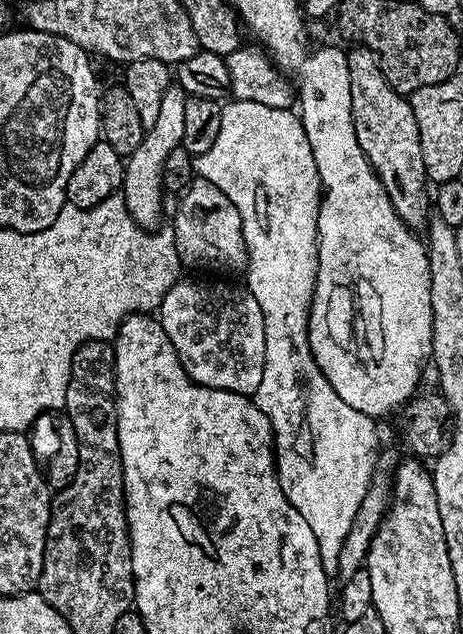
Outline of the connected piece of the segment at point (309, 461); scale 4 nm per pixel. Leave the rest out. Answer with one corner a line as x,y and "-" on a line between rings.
241,46
232,51
224,59
229,72
229,93
232,99
235,97
238,100
229,99
223,105
222,130
218,130
218,138
214,138
214,146
210,146
210,150
206,150
206,154
195,157
194,172
199,179
209,180
211,184
218,186
218,190
222,190
222,194
226,194
226,198
230,198
230,202
234,202
234,210
240,212
244,241
248,247
248,267
246,269
248,281
246,281
246,287
250,294
254,294
254,298
258,298
258,306
262,306
262,318
264,319
264,329
266,330
266,358
264,359
264,369
262,370
262,382
258,382
258,390
254,399
258,410
262,410
262,414
266,414
266,418
270,418
270,422
272,423
278,482
282,486
282,490
286,494
290,506
294,506
294,510
298,510
298,514
302,514
302,518
306,518
307,524
310,525
310,530
314,530
314,538
318,538
322,566
326,570
328,577
332,578
337,575
339,570
338,554
341,553
346,534
349,534
350,526
353,525
354,516
358,511
358,506
361,505
363,498
366,496
367,488
371,484
372,471
375,468
377,456
380,455
382,443
380,443
379,434
376,433
377,421
371,416
354,410
354,406
348,405
347,402
342,402
342,398
338,398
338,394
334,394
334,386
330,386
330,382
326,382
326,378
322,374
318,362
314,362
314,354
310,350
310,342
308,341
308,309
312,306
312,295
316,289
316,275
318,274
318,250
320,249
320,242
316,238
316,231
318,230
318,214
320,213
322,189
320,186
320,177
316,174
314,150
310,146
310,138
306,138
306,130
304,129
304,124
300,121
299,115
293,109
292,112
288,109
291,105
293,107
296,102
295,87
291,79
285,73
281,72
272,63
271,57
261,49
257,48
256,50
254,48
247,48
247,46

